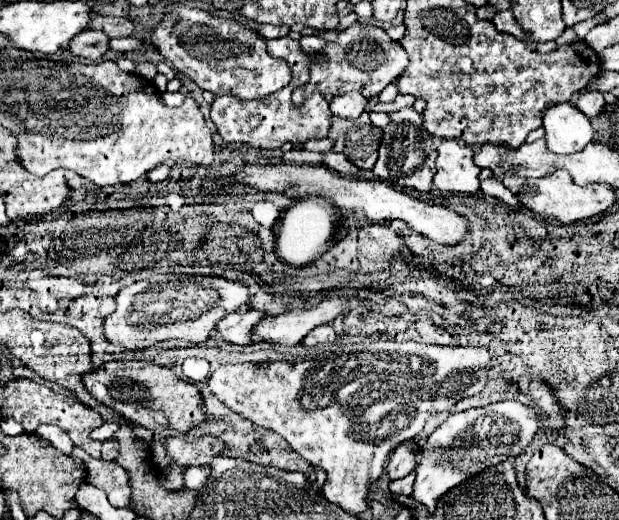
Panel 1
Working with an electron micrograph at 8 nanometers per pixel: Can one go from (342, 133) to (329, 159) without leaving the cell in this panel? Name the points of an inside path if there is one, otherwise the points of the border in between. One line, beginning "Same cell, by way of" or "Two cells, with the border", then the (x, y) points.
Two cells, with the border (333, 152), (346, 155), (346, 157), (354, 165), (356, 165), (356, 167), (359, 167), (361, 170)

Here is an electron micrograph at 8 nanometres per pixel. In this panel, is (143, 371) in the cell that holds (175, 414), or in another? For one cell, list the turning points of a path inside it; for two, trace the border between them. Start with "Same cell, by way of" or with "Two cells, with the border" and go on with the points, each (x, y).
Same cell, by way of (161, 388)

